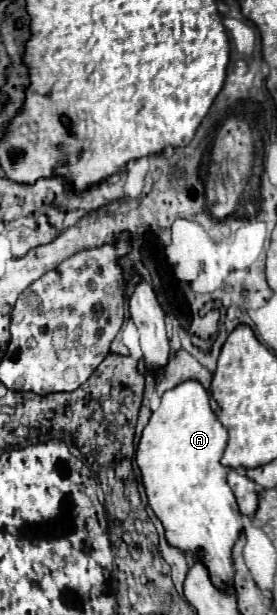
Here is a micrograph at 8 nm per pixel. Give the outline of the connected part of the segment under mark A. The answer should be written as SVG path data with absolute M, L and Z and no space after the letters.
M189 380L175 386L173 390L167 390L161 396L161 406L153 412L137 446L137 464L141 470L149 506L153 508L155 516L163 522L167 542L179 548L185 556L201 560L209 570L211 582L219 590L231 588L231 580L235 576L231 550L239 534L243 532L243 514L239 512L237 500L227 484L227 468L223 468L221 464L225 444L227 430L223 428L223 424L219 424L215 412L211 412L207 390L199 382Z

